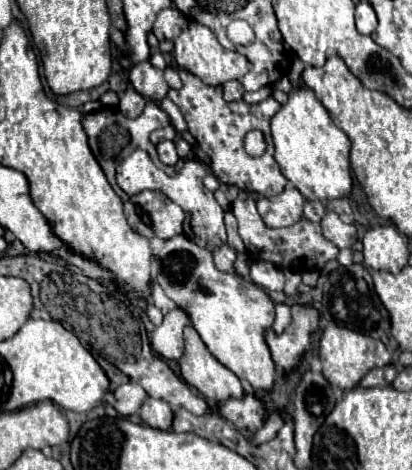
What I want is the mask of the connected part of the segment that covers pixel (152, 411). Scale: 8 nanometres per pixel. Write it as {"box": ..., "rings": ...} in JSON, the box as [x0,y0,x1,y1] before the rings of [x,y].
{"box":[140,398,174,430],"rings":[[[146,398],[142,408],[140,408],[140,418],[144,424],[158,428],[158,430],[170,430],[172,428],[172,418],[174,412],[168,402],[156,400],[156,398]]]}

